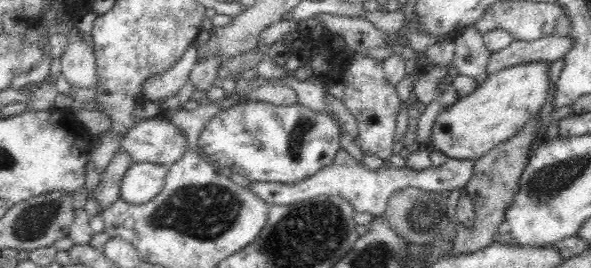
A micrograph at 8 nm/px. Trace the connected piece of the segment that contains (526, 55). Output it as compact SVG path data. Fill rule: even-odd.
M554 33L532 41L513 40L503 50L491 53L489 62L485 66L485 73L490 75L502 68L523 62L533 62L533 60L551 63L559 58L564 58L573 44L572 36L560 37Z

